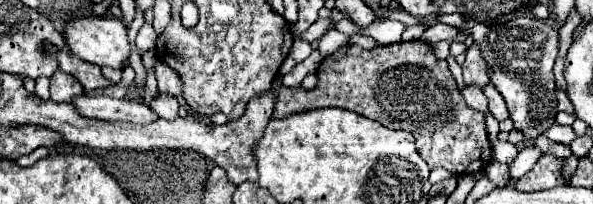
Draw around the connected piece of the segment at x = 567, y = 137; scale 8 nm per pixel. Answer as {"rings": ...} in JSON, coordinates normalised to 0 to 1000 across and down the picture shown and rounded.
{"rings":[[[931,613],[931,623],[921,632],[914,662],[921,662],[927,691],[951,701],[951,711],[961,711],[961,701],[971,681],[968,632],[965,632],[965,623],[948,623],[948,613]]]}

